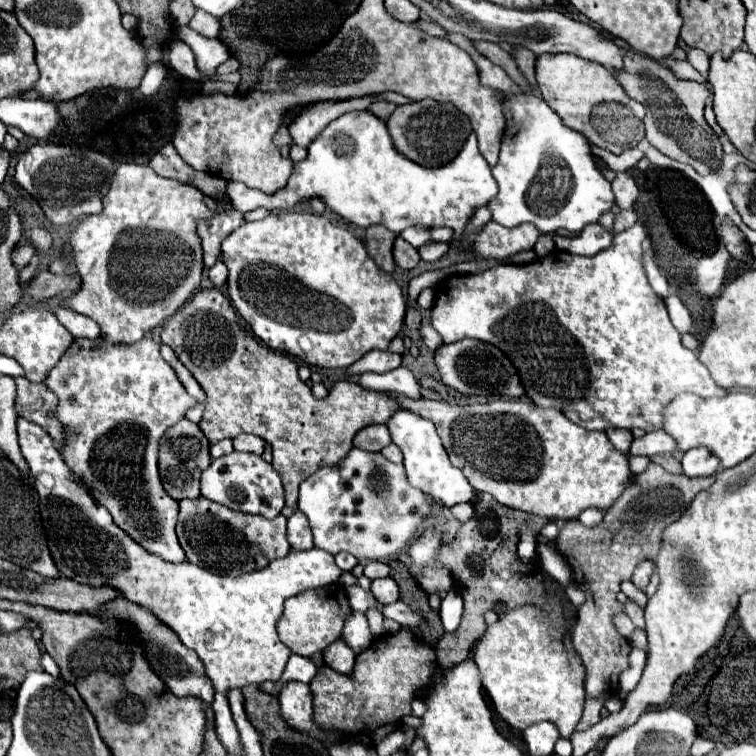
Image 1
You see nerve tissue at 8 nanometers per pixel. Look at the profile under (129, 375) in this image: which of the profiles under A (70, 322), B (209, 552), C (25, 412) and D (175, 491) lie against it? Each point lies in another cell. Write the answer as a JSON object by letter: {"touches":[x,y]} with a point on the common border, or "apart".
{"A":{"touches":[87,338]},"B":{"touches":[176,533]},"C":{"touches":[55,410]},"D":{"touches":[158,459]}}

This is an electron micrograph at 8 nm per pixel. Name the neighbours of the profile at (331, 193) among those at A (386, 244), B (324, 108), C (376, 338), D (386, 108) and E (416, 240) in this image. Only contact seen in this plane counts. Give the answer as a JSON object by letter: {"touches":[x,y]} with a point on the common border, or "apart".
{"A":{"touches":[384,226]},"B":{"touches":[333,120]},"C":{"touches":[282,210]},"D":{"touches":[375,115]},"E":{"touches":[415,225]}}

